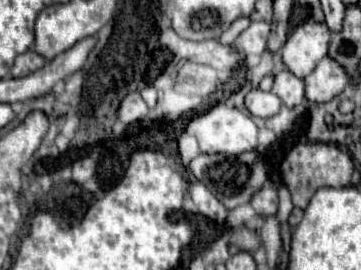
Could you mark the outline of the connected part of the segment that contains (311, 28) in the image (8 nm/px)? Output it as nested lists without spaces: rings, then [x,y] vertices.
[[[307,20],[299,24],[283,46],[285,66],[299,78],[305,78],[313,66],[317,66],[317,62],[327,56],[329,36],[331,30],[323,22]]]

